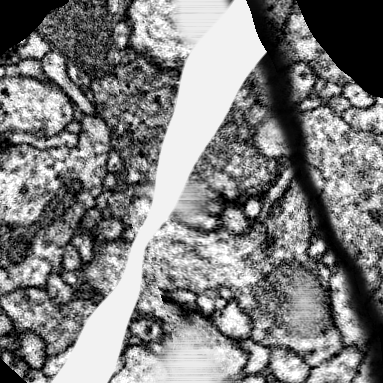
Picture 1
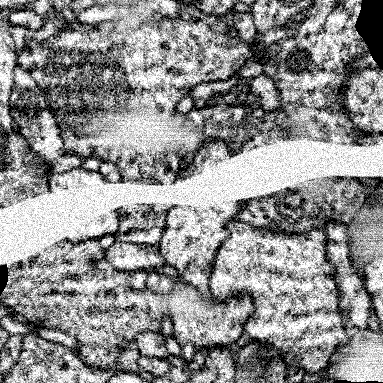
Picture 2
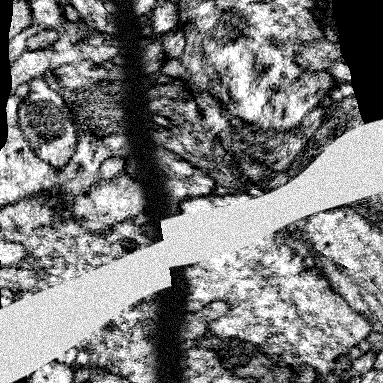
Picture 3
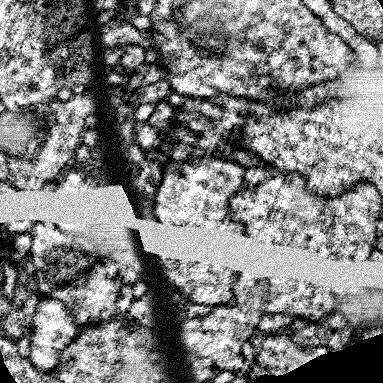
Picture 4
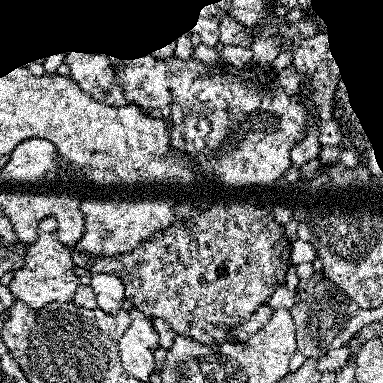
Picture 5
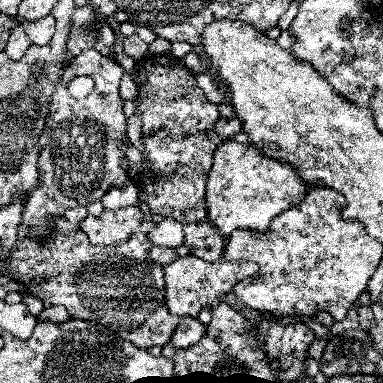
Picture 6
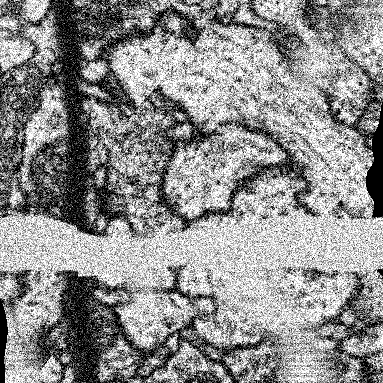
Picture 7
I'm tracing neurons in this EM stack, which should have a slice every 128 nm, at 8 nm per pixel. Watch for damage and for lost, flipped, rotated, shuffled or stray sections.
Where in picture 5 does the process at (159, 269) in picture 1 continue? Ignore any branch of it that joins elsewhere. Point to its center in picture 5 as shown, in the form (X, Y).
(208, 269)

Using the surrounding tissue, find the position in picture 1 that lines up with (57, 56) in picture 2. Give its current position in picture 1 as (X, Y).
(293, 321)

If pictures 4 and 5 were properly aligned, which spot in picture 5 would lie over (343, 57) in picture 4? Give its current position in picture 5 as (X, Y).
(119, 75)

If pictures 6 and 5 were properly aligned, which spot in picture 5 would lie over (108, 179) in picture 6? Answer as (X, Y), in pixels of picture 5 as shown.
(173, 341)

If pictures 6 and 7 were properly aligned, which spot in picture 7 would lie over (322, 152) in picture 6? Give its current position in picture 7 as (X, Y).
(275, 138)

